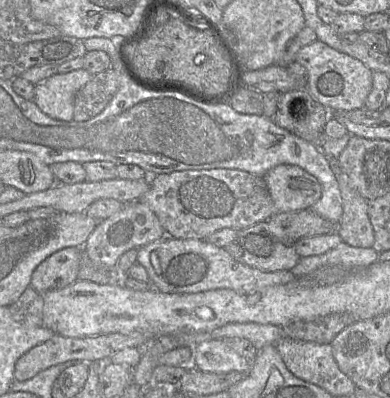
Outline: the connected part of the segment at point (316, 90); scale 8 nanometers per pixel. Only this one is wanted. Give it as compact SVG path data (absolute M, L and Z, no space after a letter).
M316 40L302 47L296 54L298 63L307 71L307 90L325 108L332 112L347 112L365 108L373 85L373 71L361 61L341 53Z

